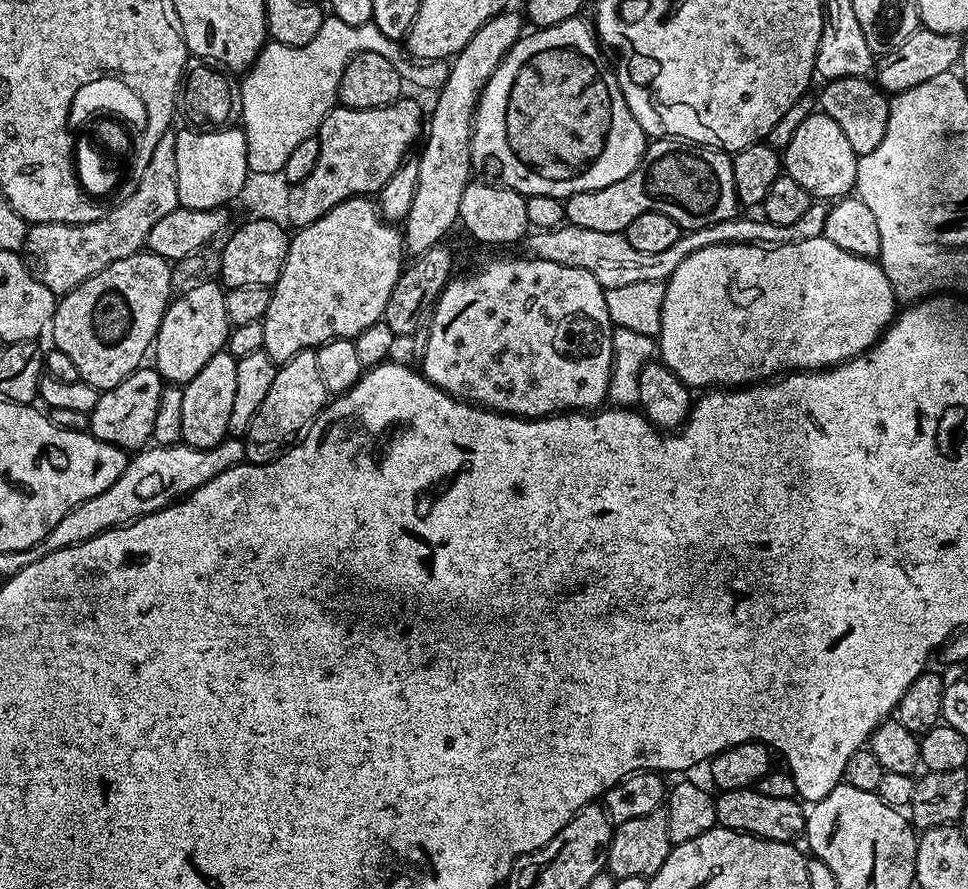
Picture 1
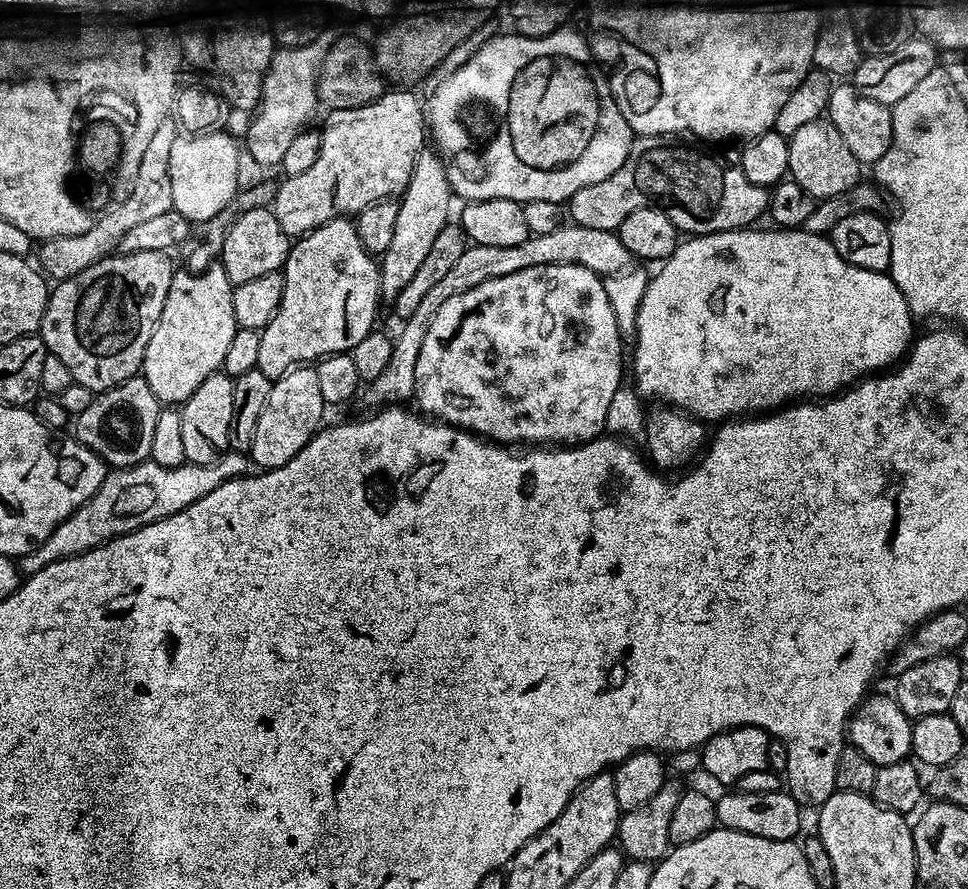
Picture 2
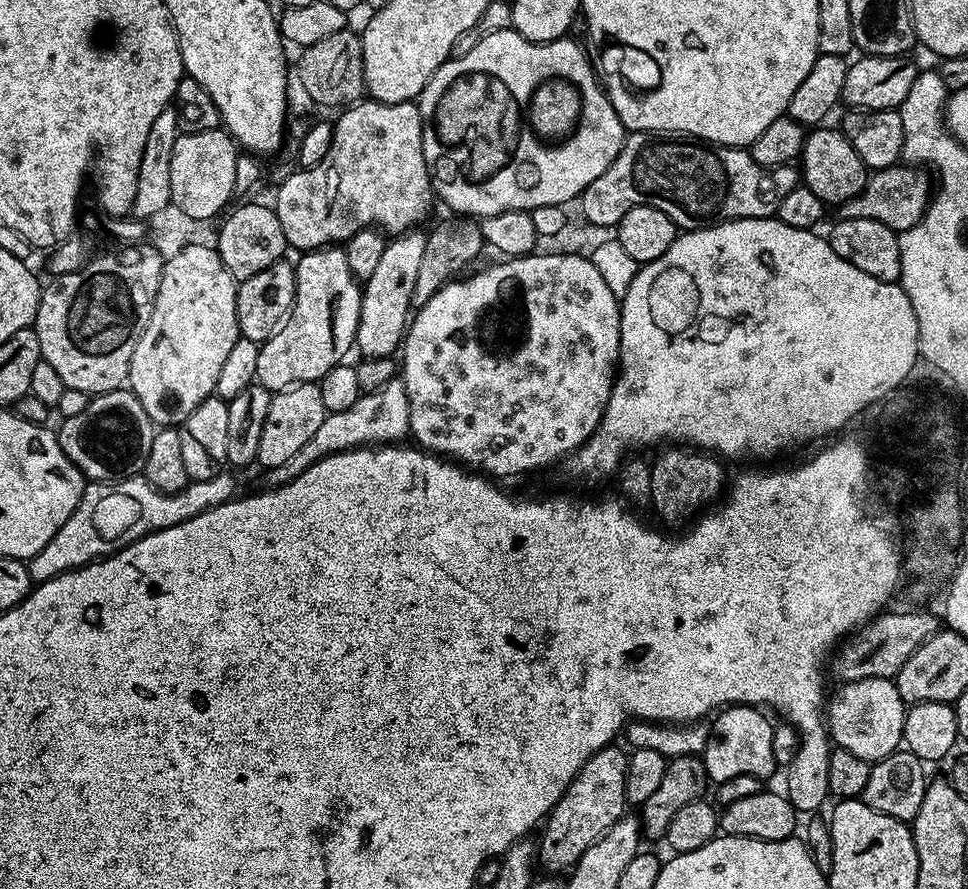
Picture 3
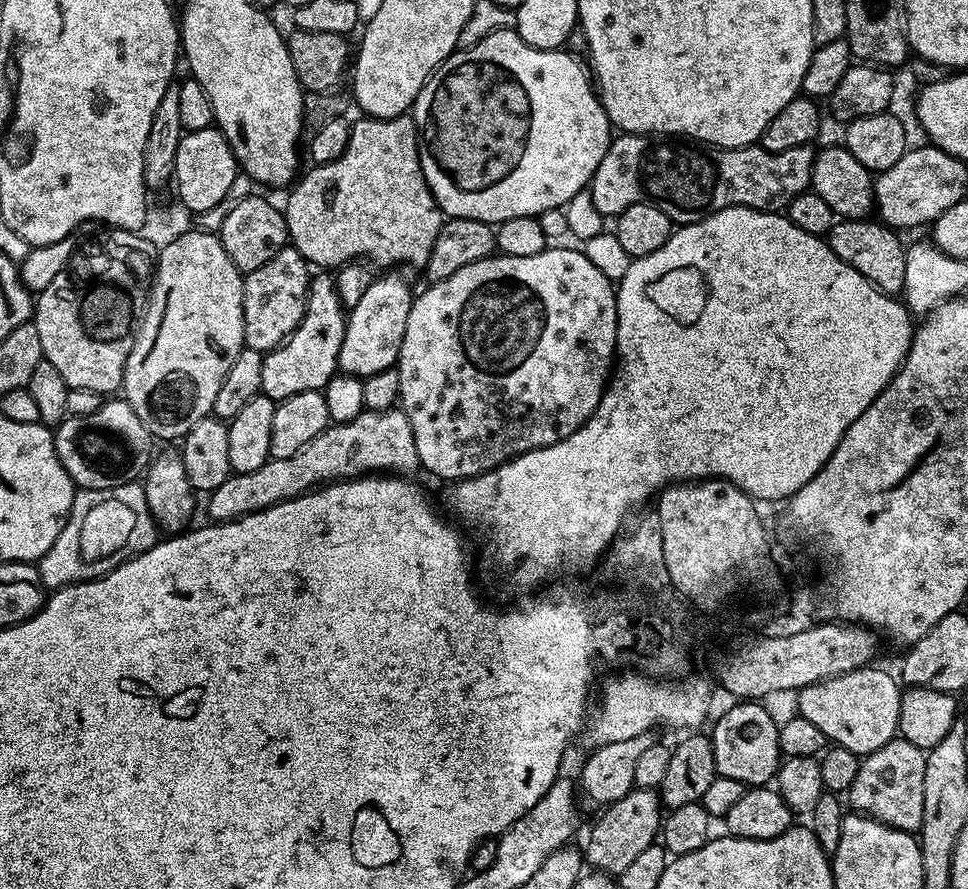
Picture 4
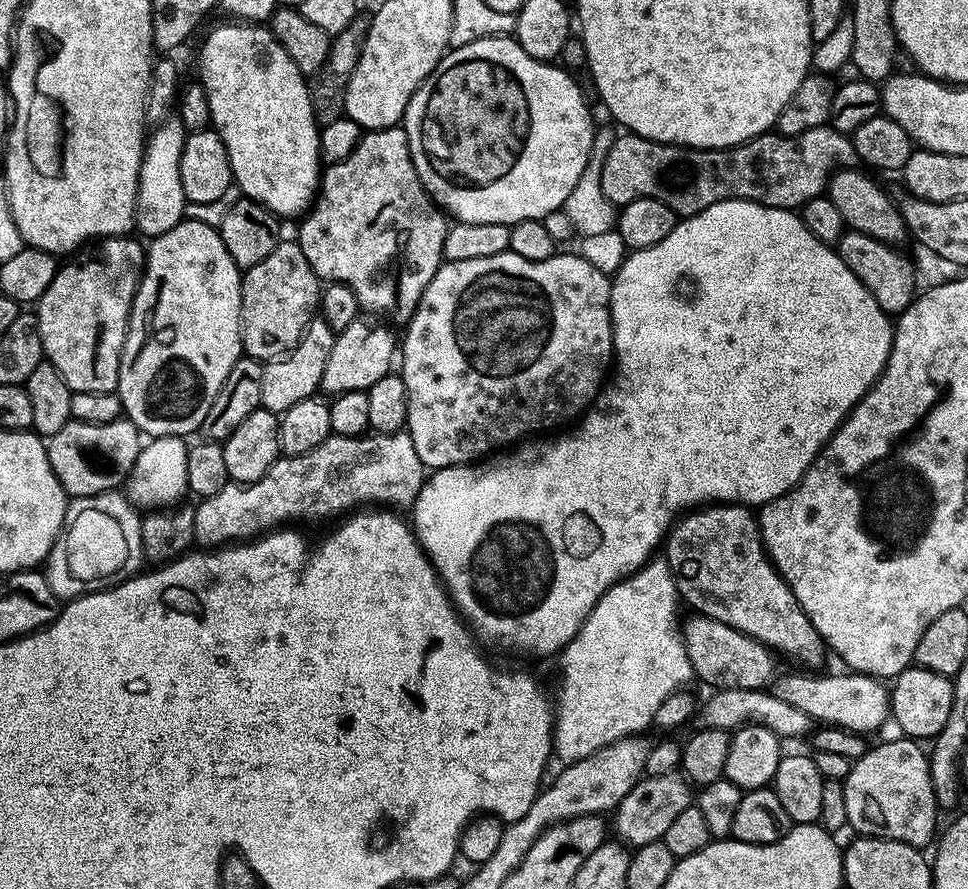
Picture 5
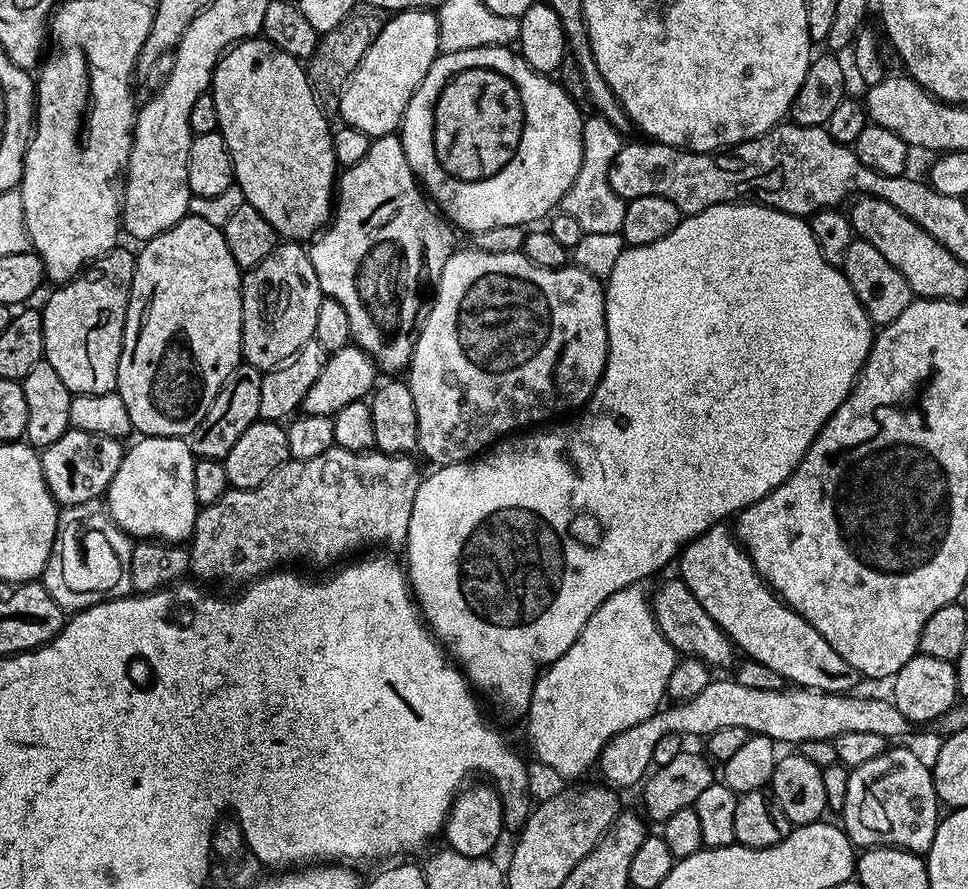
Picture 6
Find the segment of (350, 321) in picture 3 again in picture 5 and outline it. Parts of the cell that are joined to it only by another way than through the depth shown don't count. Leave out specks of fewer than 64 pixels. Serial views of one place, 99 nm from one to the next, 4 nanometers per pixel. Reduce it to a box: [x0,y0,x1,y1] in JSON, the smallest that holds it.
[260,318,335,414]

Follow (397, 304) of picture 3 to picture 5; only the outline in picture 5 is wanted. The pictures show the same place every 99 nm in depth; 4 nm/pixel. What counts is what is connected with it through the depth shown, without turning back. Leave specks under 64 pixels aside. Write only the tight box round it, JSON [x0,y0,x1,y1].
[320,318,398,397]

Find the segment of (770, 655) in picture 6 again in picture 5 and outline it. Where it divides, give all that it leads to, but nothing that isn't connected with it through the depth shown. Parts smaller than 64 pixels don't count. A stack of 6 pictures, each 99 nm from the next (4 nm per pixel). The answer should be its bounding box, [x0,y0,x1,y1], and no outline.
[666,503,826,669]

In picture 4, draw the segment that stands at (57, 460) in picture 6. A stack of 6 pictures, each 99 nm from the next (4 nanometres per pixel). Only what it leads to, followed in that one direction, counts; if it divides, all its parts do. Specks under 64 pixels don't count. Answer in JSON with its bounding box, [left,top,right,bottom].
[55,398,154,490]

